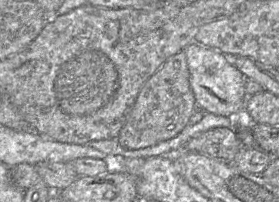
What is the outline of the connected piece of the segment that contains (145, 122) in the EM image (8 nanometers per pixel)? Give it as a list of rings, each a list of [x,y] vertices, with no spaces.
[[[184,50],[172,55],[142,86],[118,135],[119,144],[128,150],[154,146],[177,136],[189,123],[195,107]]]

